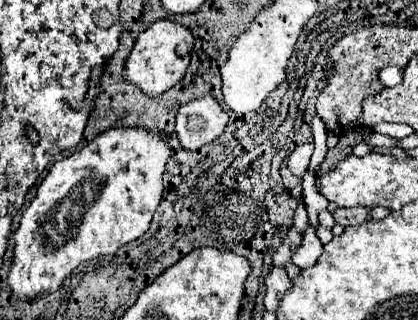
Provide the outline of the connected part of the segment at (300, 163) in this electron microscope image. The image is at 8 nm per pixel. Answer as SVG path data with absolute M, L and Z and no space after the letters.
M314 143L298 145L296 151L288 157L288 169L290 169L294 175L302 177L304 171L306 171L306 167L308 167L308 163L310 163L310 155L312 155L312 151L314 151Z

